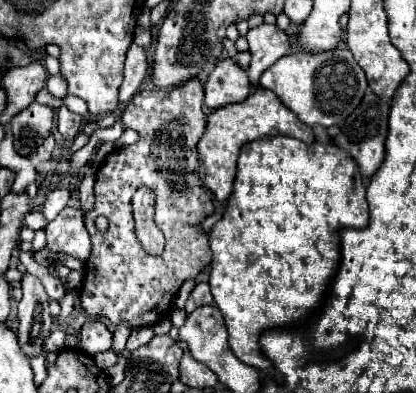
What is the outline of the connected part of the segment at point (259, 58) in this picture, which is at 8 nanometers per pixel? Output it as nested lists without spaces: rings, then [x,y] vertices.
[[[261,24],[249,30],[247,40],[249,40],[249,52],[251,52],[251,64],[249,64],[247,76],[251,86],[259,88],[261,74],[291,50],[291,42],[283,30],[269,24]]]

